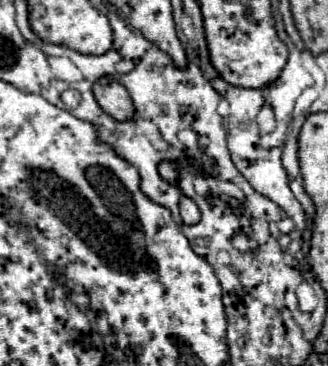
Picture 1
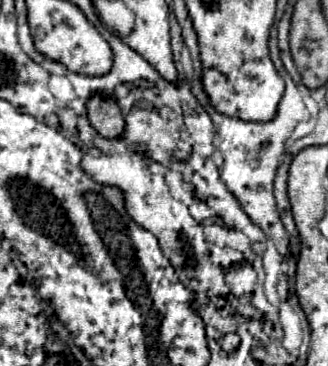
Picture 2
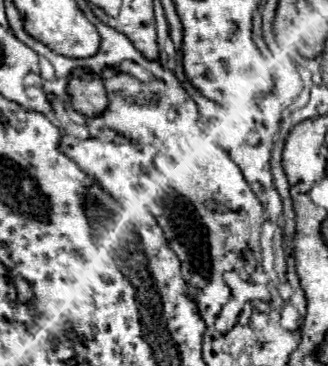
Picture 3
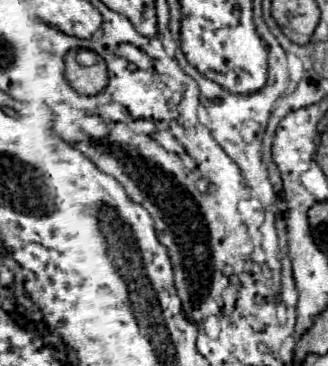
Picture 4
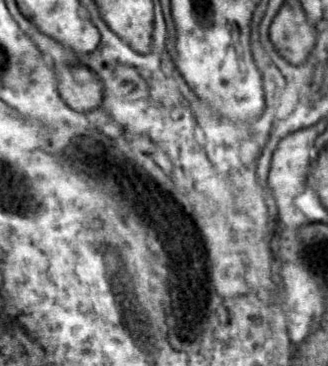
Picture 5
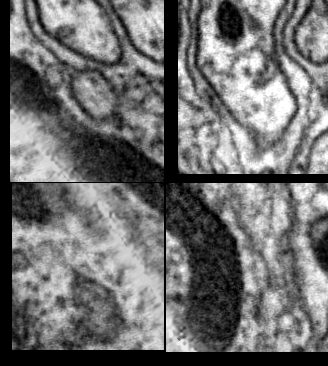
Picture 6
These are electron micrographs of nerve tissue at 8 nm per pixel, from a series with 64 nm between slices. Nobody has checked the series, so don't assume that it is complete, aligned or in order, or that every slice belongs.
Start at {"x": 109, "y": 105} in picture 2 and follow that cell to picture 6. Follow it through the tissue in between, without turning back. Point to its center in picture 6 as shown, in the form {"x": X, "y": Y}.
{"x": 93, "y": 92}

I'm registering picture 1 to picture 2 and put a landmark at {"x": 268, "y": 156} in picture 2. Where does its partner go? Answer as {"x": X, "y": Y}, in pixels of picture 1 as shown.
{"x": 273, "y": 126}

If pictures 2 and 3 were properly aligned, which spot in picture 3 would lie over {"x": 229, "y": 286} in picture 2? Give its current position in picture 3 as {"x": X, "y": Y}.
{"x": 228, "y": 257}

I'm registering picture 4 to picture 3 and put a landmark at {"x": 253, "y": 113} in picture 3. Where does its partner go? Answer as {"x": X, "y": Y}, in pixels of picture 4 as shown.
{"x": 247, "y": 104}

